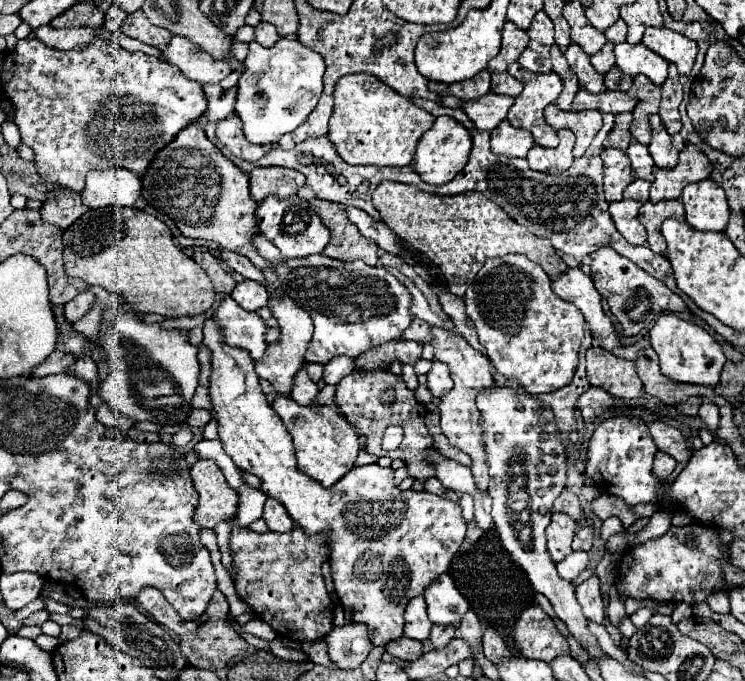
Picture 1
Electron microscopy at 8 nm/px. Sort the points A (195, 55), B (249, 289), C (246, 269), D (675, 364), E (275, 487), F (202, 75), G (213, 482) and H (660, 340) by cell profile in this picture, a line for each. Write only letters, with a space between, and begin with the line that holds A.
A F
B
C
D H
E
G

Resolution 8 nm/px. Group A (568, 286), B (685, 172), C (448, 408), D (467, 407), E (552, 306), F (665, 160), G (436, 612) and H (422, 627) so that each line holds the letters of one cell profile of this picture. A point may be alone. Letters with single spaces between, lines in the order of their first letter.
A
B
C D
E
F
G
H

